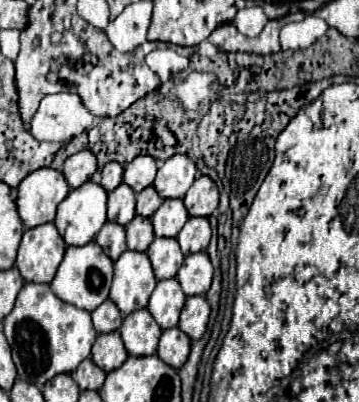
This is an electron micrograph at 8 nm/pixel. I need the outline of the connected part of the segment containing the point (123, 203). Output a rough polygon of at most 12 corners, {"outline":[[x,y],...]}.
{"outline":[[121,183],[107,201],[107,219],[135,217],[135,191]]}

